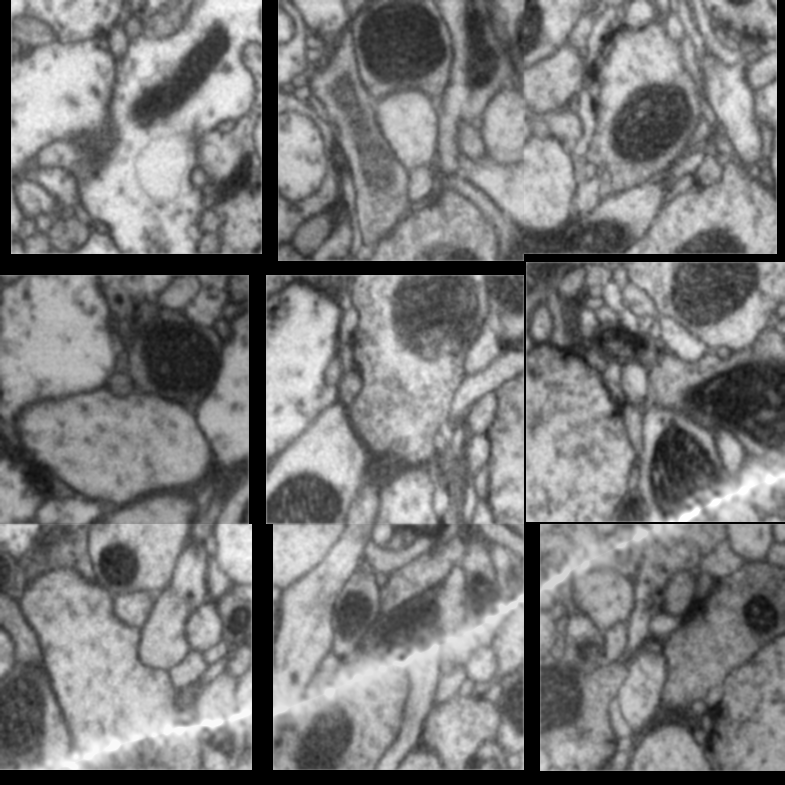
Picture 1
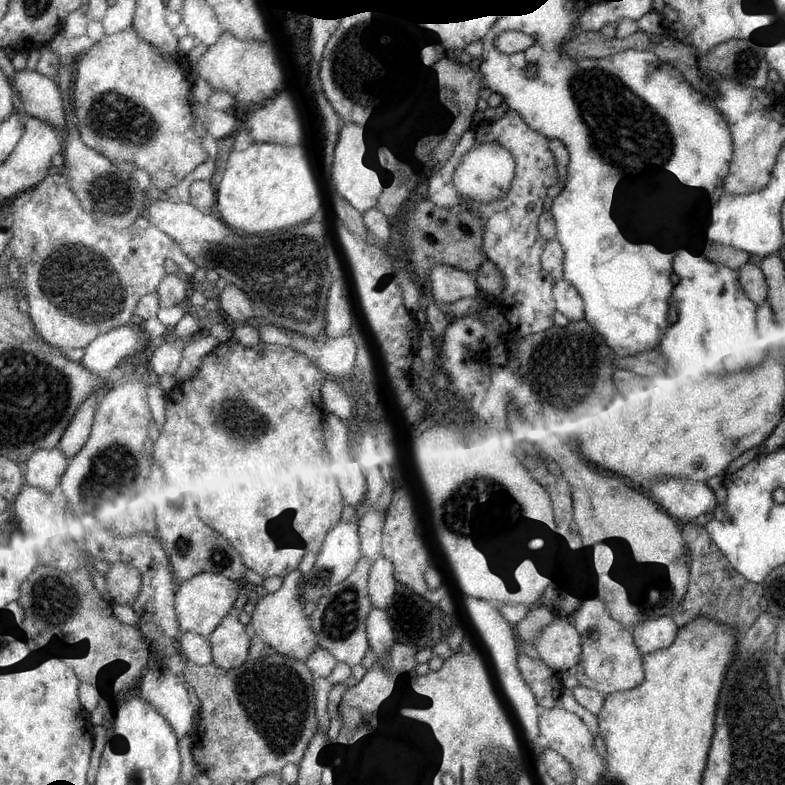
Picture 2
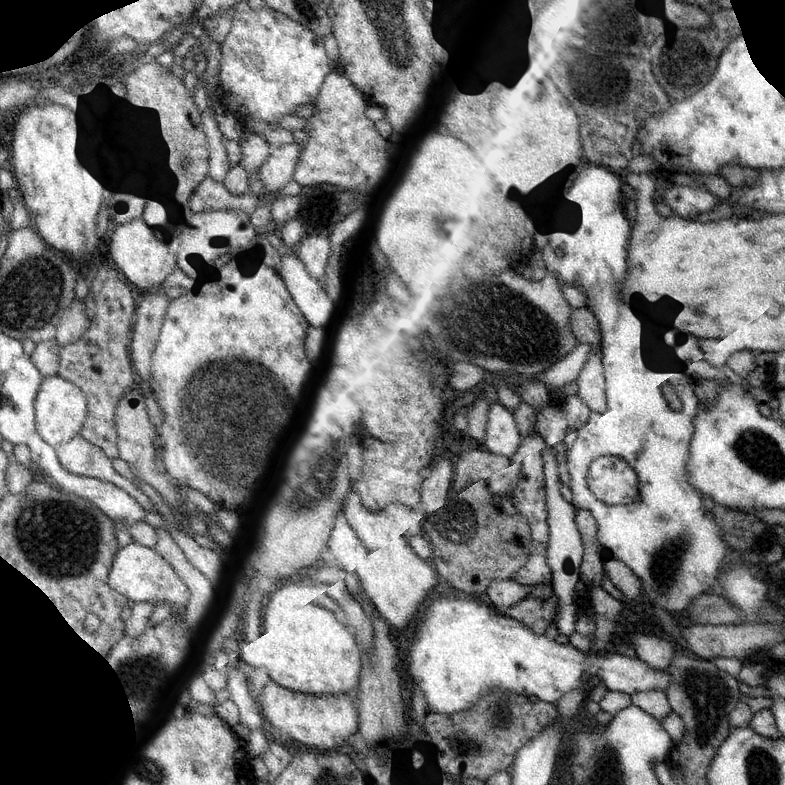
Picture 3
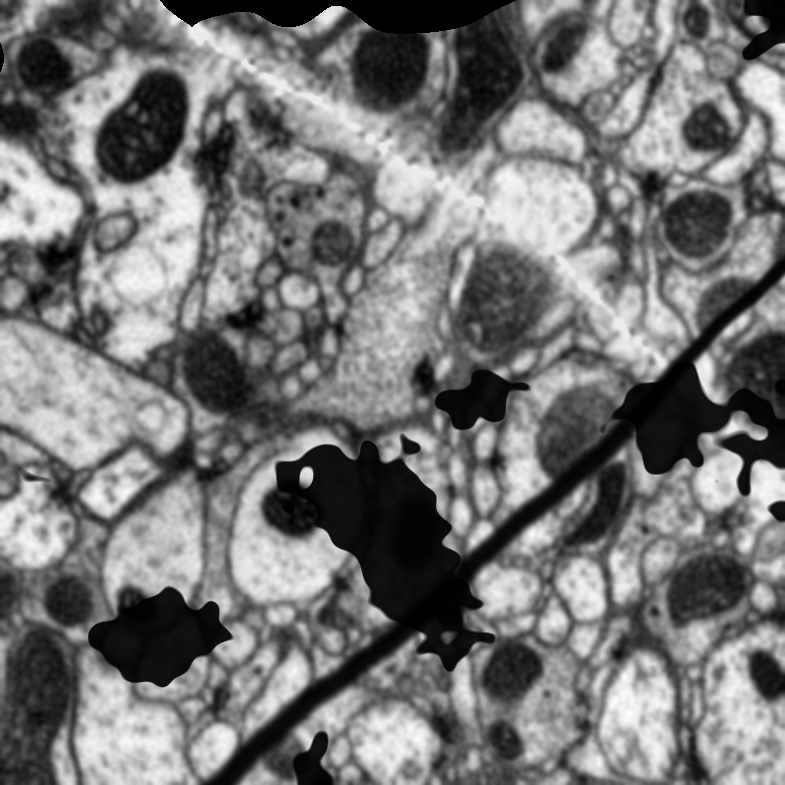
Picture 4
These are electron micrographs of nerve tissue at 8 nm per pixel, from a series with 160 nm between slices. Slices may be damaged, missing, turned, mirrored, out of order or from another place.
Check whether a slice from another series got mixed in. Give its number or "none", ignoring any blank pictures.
none

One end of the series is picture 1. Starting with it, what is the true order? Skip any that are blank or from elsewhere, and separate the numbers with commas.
1, 2, 4, 3

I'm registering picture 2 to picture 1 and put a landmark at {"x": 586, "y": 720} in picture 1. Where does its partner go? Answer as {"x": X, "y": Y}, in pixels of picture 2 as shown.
{"x": 223, "y": 724}

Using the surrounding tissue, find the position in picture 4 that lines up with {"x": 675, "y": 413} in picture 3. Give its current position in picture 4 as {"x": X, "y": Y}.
{"x": 100, "y": 277}

